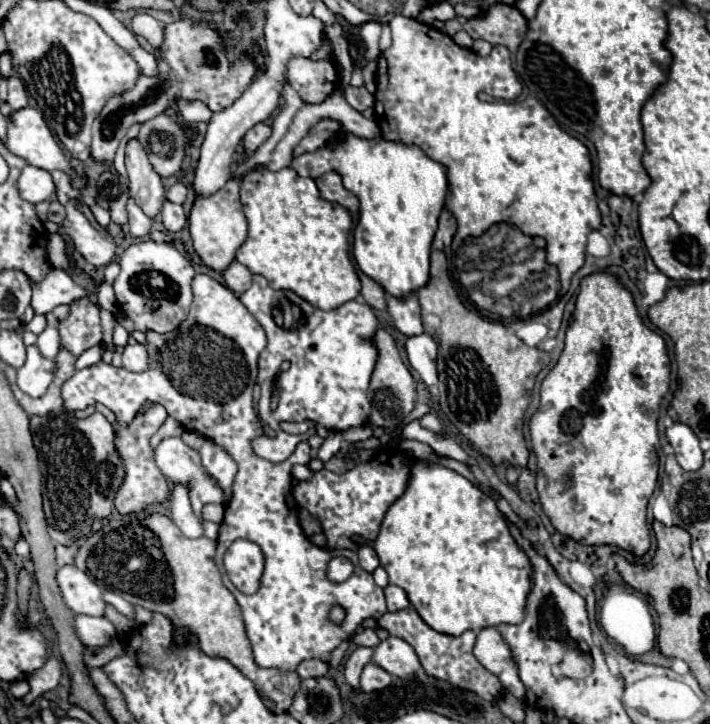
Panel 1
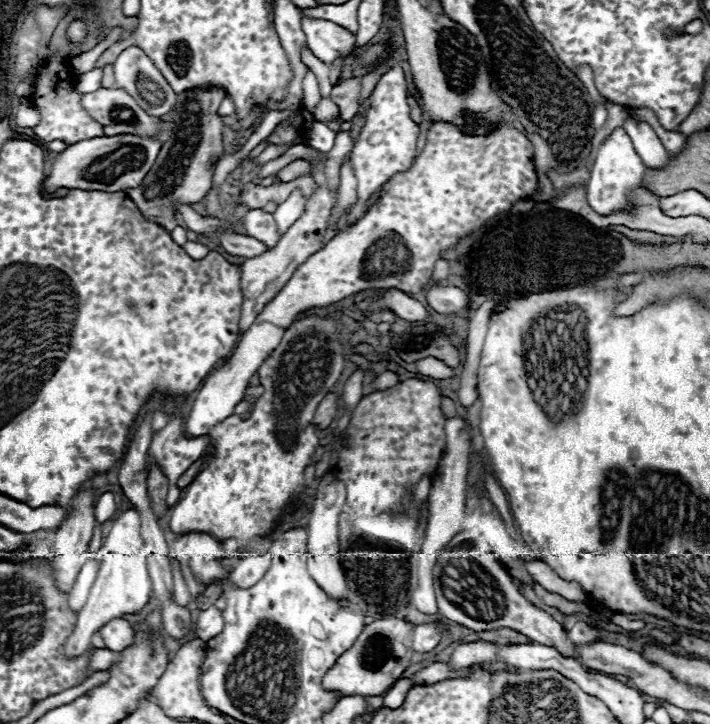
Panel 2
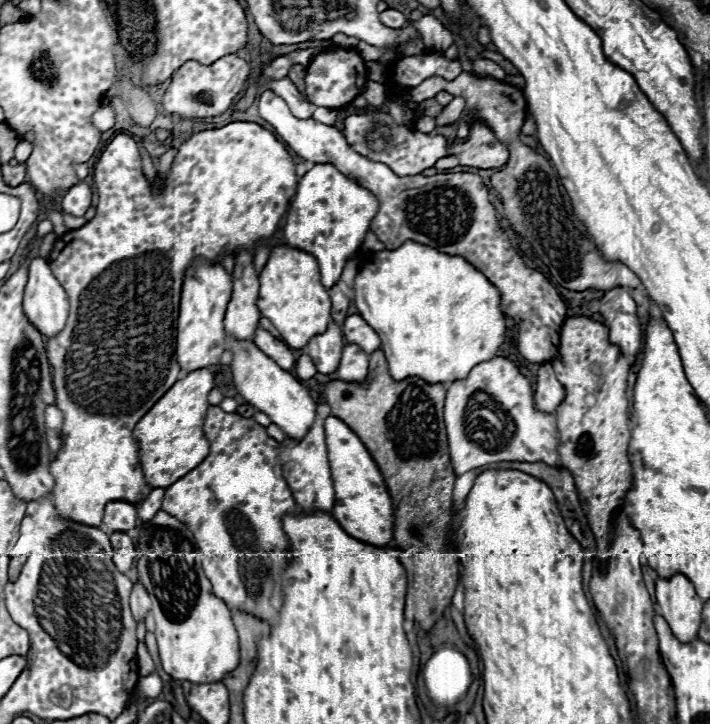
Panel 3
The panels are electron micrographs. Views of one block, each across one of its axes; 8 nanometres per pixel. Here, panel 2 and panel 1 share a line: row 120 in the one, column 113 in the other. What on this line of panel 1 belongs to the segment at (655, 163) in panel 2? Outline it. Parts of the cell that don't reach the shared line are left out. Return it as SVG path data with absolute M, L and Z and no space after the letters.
M76 616L76 632L86 646L94 646L94 648L108 644L108 640L116 636L116 628L110 620L94 618L94 616Z

